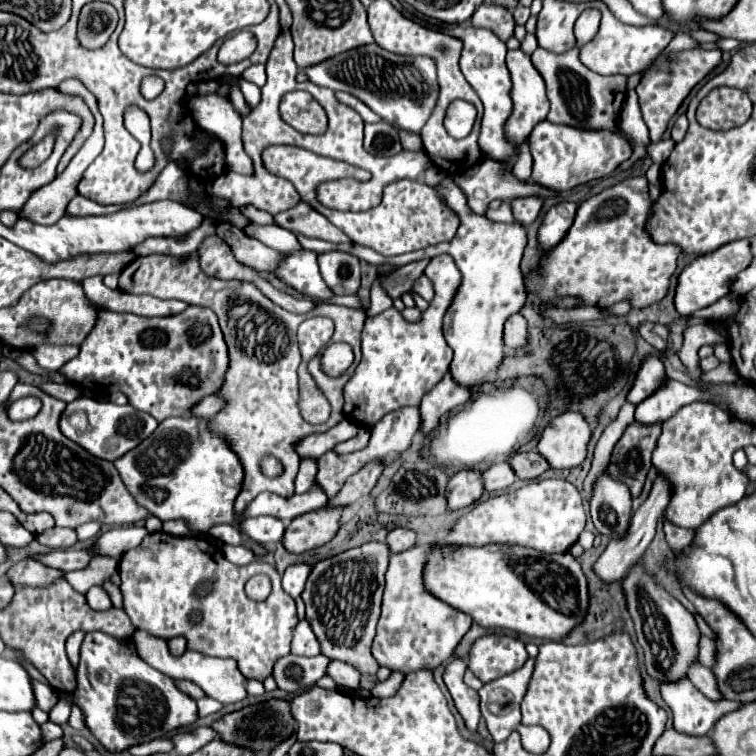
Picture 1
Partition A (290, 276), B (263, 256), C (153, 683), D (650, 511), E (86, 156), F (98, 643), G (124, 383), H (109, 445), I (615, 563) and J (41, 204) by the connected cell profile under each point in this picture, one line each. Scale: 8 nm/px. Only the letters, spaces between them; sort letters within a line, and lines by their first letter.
A
B
C F
D I
E J
G
H

